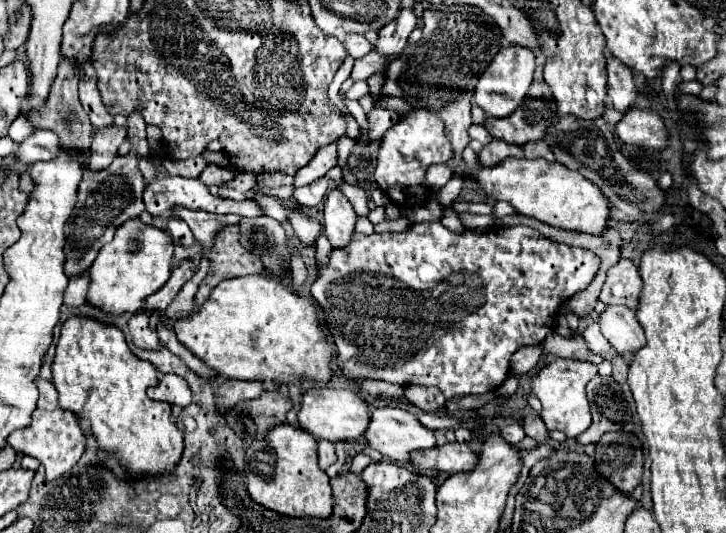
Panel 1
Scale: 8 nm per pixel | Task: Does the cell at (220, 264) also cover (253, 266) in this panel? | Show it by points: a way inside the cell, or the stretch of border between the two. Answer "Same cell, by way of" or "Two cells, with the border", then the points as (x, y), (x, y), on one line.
Same cell, by way of (234, 267)

